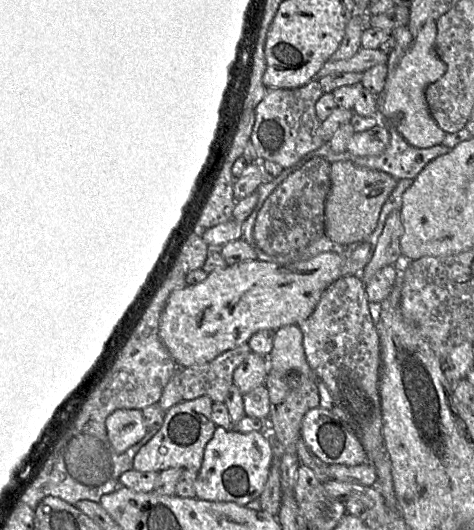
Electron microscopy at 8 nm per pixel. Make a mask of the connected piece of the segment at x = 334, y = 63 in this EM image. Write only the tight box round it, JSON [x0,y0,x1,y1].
[312,48,389,80]

